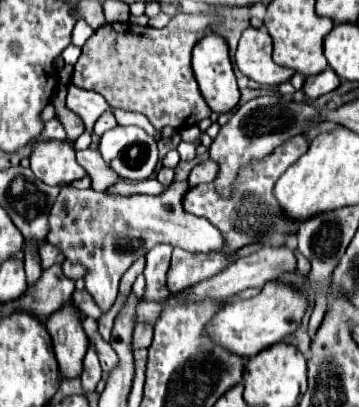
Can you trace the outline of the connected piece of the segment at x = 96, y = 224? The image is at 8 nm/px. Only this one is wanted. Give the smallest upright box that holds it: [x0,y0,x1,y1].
[47,179,223,313]

